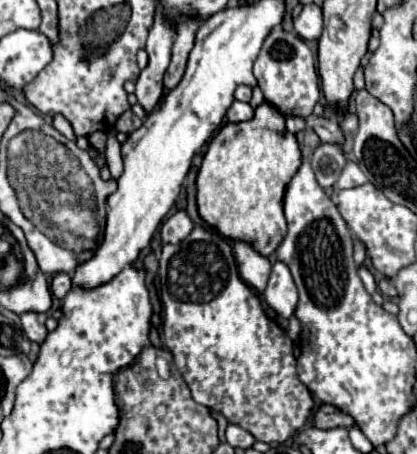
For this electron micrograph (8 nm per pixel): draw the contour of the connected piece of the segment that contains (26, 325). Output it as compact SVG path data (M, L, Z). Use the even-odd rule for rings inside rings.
M29 312L29 314L23 314L21 316L21 324L23 324L23 330L27 334L27 338L31 342L45 342L47 338L47 328L45 328L45 320L47 320L47 314L35 314L35 312Z

